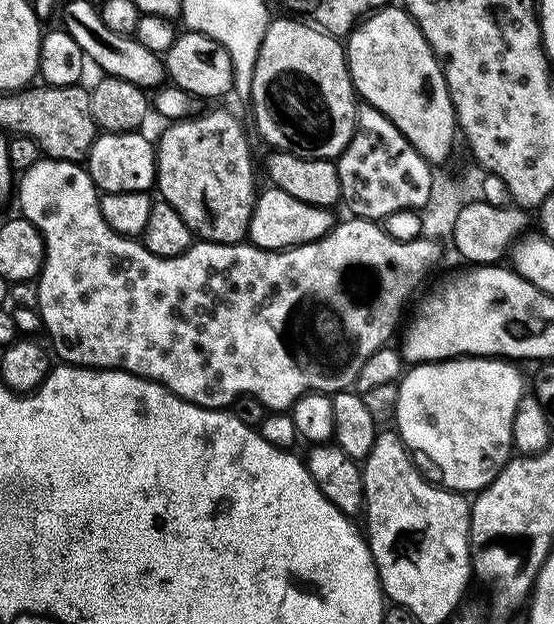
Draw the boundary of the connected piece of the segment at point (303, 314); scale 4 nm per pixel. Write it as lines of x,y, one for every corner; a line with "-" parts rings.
40,157
33,169
22,172
17,179
17,199
22,218
28,219
43,235
43,244
47,257
43,261
43,269
37,280
39,285
39,303
37,310
42,319
42,330
51,338
50,346
54,354
59,354
64,364
73,367
89,367
92,369
110,369
112,371
128,371
151,383
159,383
167,391
171,391
186,403
198,407
227,409
234,399
242,395
256,395
267,406
271,413
286,412
302,395
310,395
312,391
322,391
325,395
334,395
337,391
354,388
357,373
361,373
361,365
377,349
388,346
392,342
391,334
398,332
399,318
411,299
411,294
419,287
419,282
434,269
442,257
443,251
438,238
420,237
407,242
399,242
387,235
378,222
370,219
347,217
344,223
336,222
329,234
322,235
317,241
303,243
299,247
289,247
286,251
266,251
252,245
242,243
209,243
192,242
191,248
177,257
157,257
143,247
138,238
119,235
101,217
99,200
101,192
91,180
86,166
60,159

